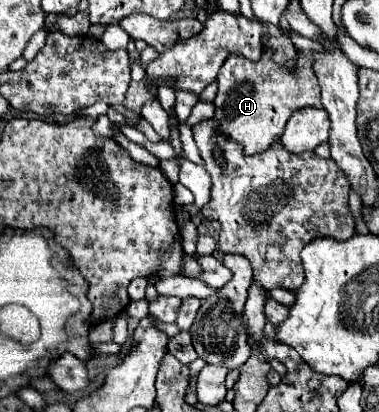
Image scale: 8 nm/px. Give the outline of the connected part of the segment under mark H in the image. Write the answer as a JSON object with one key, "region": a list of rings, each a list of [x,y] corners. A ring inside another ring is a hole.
{"region":[[[264,49],[258,63],[242,59],[240,55],[230,55],[218,73],[218,95],[214,99],[216,113],[214,119],[220,123],[220,131],[234,141],[244,145],[246,155],[262,153],[278,139],[286,127],[286,121],[294,111],[304,107],[322,107],[318,103],[318,77],[314,75],[314,59],[302,51],[296,51],[294,69],[286,63],[274,63],[274,51]]]}

